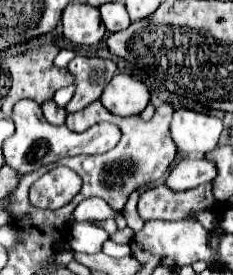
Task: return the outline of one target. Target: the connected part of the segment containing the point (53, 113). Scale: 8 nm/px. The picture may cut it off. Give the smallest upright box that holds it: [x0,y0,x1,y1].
[41,100,67,126]

